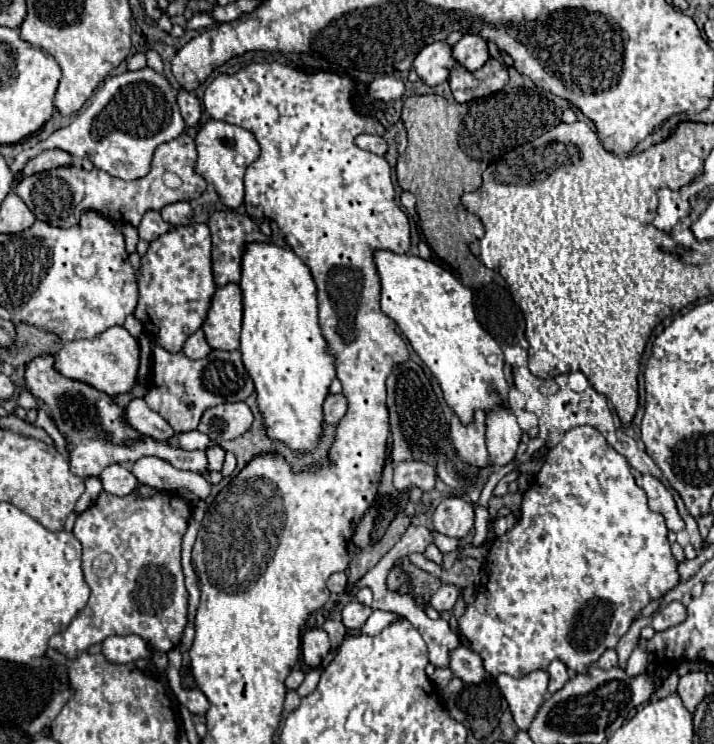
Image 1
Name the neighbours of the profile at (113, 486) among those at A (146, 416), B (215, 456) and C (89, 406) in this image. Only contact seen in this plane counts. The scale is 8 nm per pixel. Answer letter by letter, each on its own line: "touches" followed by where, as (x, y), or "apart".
A: apart
B: apart
C: touches (108, 466)

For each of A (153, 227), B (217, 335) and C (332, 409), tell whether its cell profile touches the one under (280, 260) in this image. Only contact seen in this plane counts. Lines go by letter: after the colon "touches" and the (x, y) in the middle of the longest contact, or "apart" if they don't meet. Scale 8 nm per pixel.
A: apart
B: touches (241, 316)
C: touches (322, 410)

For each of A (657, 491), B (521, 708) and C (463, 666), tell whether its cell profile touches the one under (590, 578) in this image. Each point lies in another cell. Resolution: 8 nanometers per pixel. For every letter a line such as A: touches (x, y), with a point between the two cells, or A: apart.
A: touches (648, 505)
B: touches (518, 677)
C: touches (480, 658)

